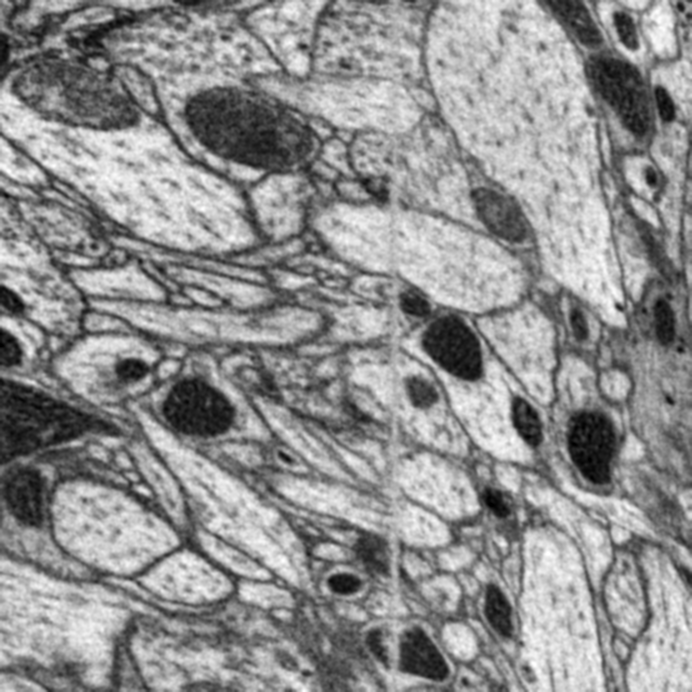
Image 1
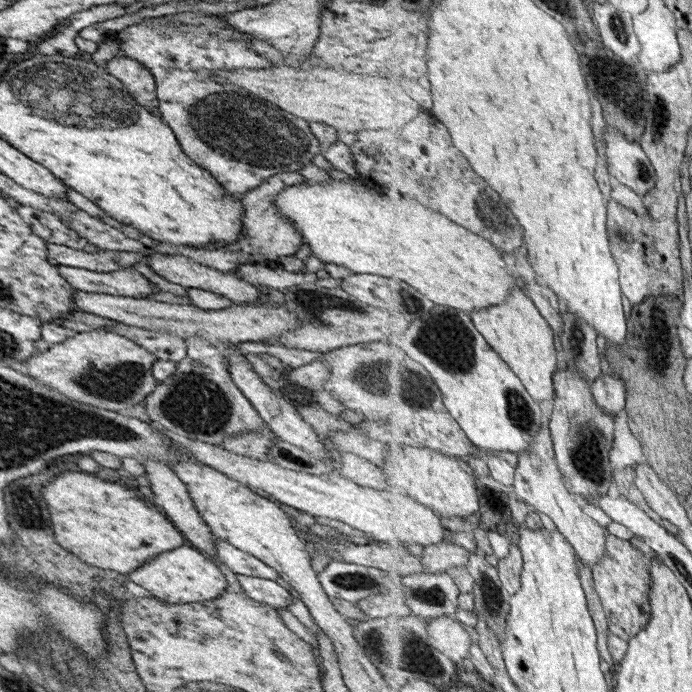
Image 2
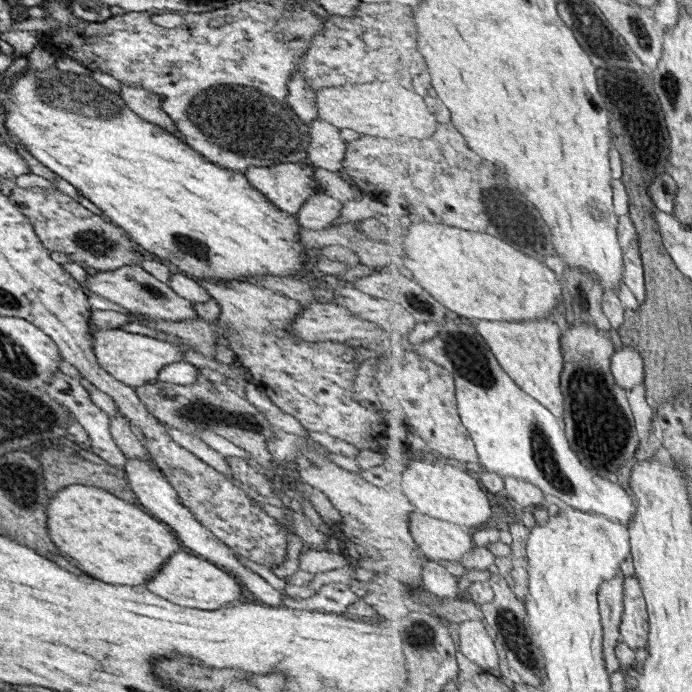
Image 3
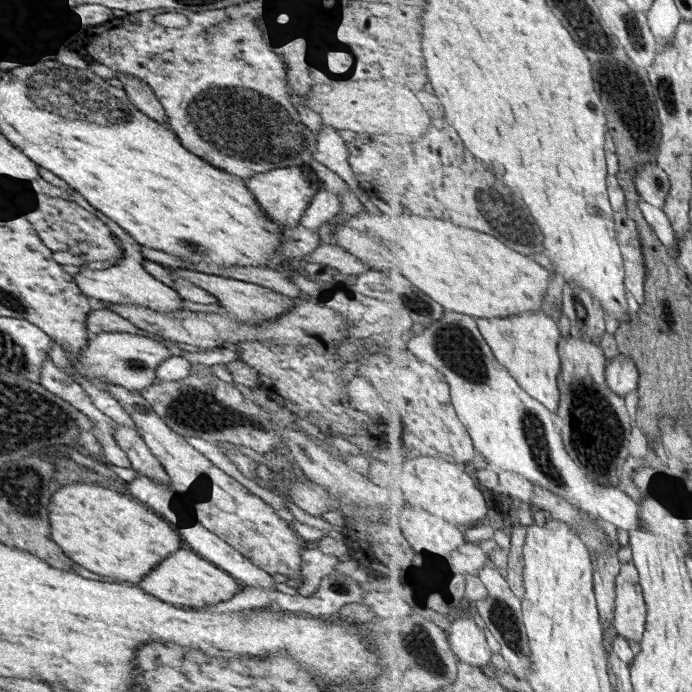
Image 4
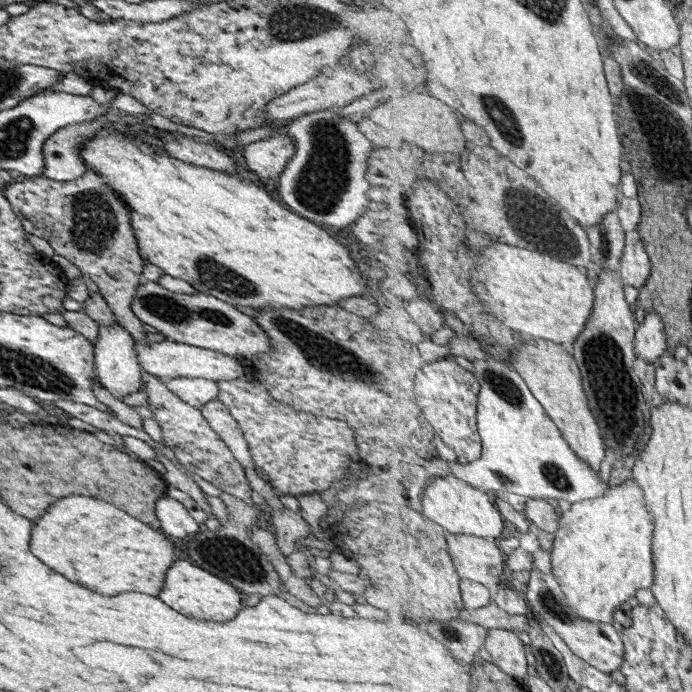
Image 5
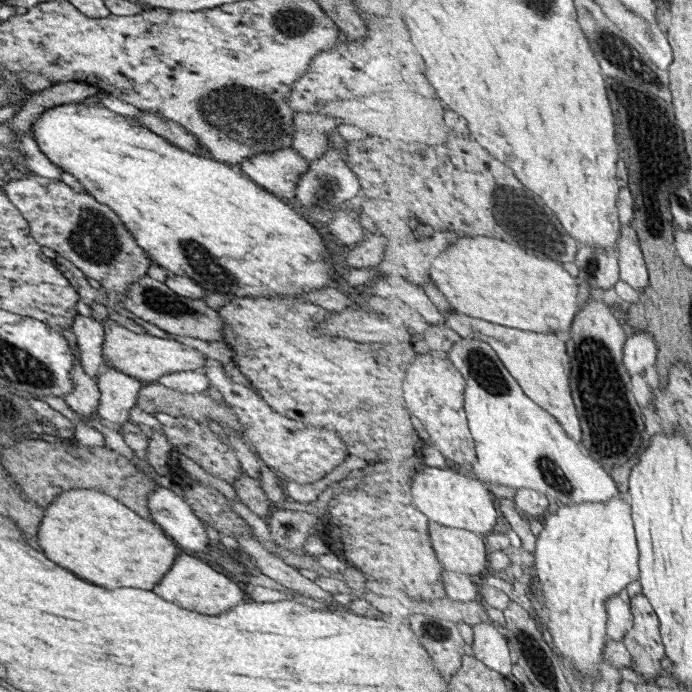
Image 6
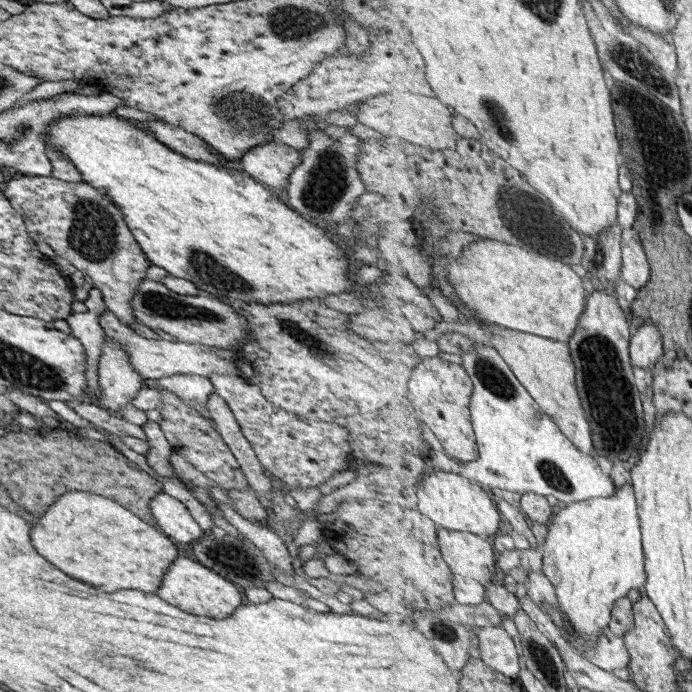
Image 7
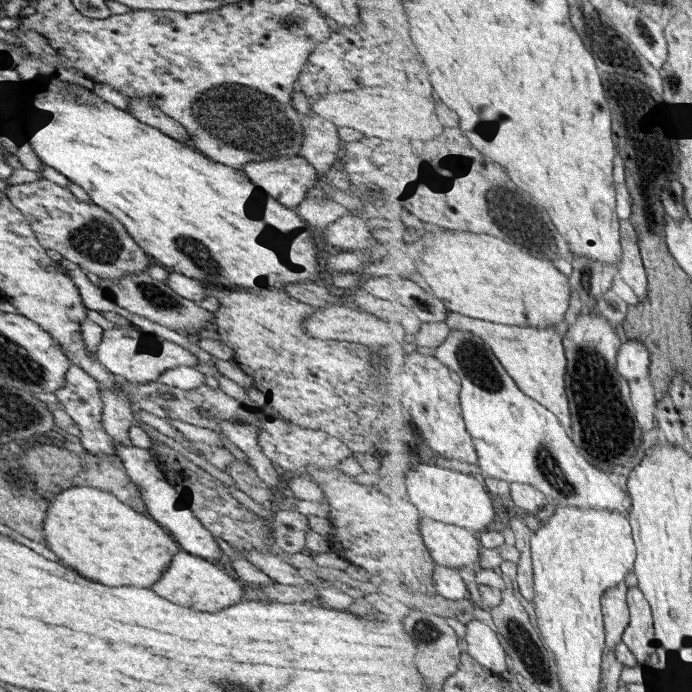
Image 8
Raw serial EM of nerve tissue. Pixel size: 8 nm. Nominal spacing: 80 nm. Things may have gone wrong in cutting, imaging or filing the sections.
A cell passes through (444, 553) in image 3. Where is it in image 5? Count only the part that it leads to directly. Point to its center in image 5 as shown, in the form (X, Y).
(478, 559)

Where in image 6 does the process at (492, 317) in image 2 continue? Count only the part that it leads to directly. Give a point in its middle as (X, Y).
(541, 362)

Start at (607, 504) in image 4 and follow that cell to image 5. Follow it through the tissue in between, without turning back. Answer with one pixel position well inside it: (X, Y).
(523, 452)

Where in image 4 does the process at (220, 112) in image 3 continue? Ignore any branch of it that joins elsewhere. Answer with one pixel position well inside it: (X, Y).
(224, 92)

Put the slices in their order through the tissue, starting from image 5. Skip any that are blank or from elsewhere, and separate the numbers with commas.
5, 7, 6, 8, 3, 4, 1, 2

